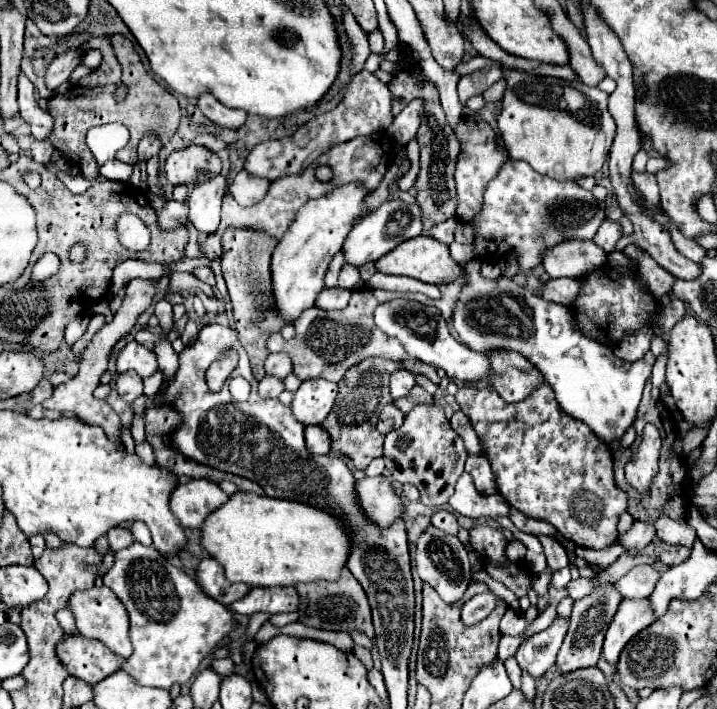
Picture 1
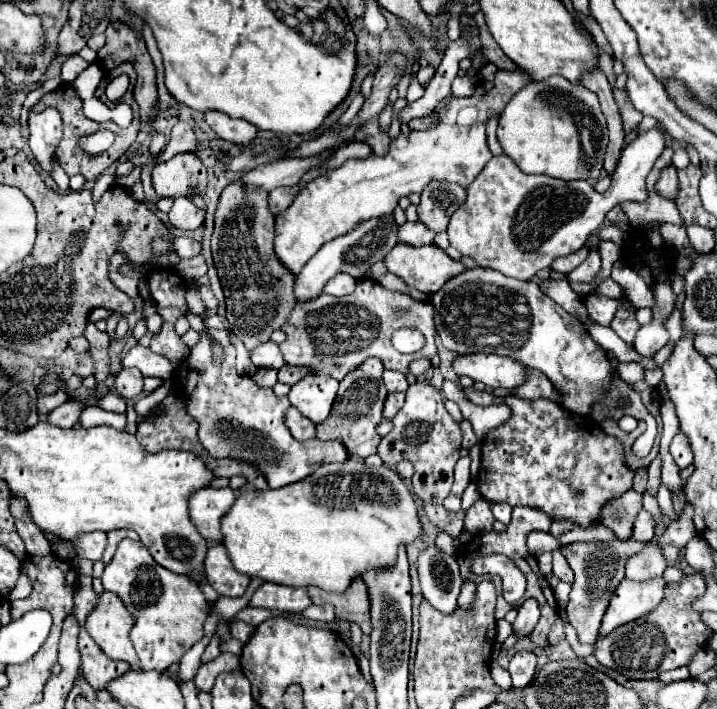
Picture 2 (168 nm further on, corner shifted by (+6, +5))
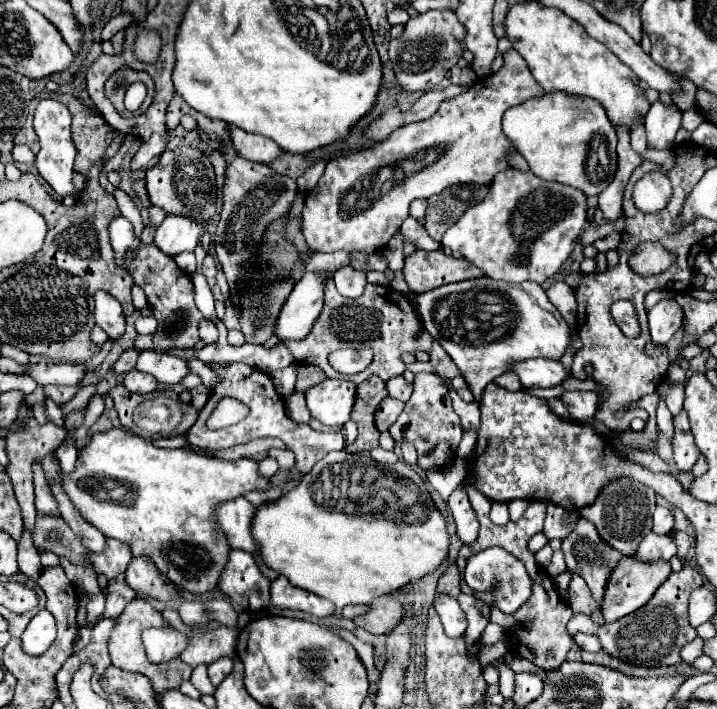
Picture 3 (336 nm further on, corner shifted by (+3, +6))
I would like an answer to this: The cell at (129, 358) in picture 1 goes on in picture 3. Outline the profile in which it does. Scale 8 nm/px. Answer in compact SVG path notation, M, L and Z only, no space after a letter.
M144 350L138 356L136 370L152 374L160 384L178 384L190 370L188 362L184 358L166 354L166 352L156 352L156 350Z

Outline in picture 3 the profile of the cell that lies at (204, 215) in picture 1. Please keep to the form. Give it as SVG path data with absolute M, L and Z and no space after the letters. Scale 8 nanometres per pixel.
M168 214L164 222L156 228L154 244L164 250L164 254L180 254L194 250L200 240L200 224L186 214Z

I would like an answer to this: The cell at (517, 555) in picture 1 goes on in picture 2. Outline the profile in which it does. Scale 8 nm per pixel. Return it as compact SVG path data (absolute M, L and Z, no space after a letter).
M533 531L533 533L527 537L527 547L529 547L529 551L537 557L537 555L541 555L541 553L545 553L545 551L555 551L555 549L559 549L561 545L559 545L549 533Z

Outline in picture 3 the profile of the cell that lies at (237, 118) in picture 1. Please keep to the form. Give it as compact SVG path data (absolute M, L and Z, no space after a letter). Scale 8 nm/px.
M228 124L228 134L230 134L234 150L238 152L240 158L260 162L260 164L268 164L276 156L280 156L280 152L282 152L282 148L276 142L272 142L270 138L246 132L234 124Z

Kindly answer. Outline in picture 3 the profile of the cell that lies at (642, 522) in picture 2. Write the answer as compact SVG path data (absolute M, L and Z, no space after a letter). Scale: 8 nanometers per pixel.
M656 506L654 516L652 516L652 532L654 534L670 534L674 526L674 516L668 508Z

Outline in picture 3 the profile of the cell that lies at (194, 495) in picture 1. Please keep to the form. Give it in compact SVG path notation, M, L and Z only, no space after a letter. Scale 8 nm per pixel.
M246 498L226 500L216 506L216 524L226 534L228 544L232 548L240 548L246 552L254 552L256 544L252 544L250 522L252 522L252 504Z

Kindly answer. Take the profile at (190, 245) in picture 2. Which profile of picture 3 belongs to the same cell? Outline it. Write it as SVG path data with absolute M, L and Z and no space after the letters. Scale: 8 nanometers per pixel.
M182 252L174 258L178 262L178 266L184 270L184 272L194 272L196 270L196 256L194 252Z

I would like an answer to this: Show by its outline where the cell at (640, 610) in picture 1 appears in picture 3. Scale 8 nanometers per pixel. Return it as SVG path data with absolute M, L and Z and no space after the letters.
M624 558L620 560L620 566L616 566L616 570L612 572L612 578L608 580L608 590L604 594L604 608L602 608L602 616L604 622L614 622L626 614L632 614L634 610L642 608L652 596L654 592L660 588L660 584L670 576L670 564L668 562L636 562L636 558Z

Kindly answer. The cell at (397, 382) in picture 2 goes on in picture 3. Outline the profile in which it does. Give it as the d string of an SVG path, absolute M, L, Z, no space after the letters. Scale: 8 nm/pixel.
M394 376L394 378L390 378L390 380L386 382L386 388L388 388L388 394L390 394L392 398L398 398L398 400L402 400L402 402L406 402L406 400L410 398L410 394L412 394L412 384L408 384L408 382L404 380L404 376Z

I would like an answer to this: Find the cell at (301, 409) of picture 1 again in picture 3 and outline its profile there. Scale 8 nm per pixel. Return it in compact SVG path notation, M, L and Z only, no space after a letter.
M324 380L322 384L308 388L304 394L312 418L326 426L344 426L350 420L354 392L356 384L352 382Z

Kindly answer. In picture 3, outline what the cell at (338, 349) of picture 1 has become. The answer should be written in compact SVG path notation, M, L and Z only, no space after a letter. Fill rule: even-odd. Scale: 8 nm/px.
M328 282L326 296L324 296L324 308L322 308L318 320L314 322L310 334L302 340L292 340L292 342L284 342L284 344L288 346L288 350L292 352L296 362L316 364L324 370L324 374L328 378L342 378L342 380L360 384L368 376L378 374L386 382L392 376L402 374L406 370L406 364L402 362L404 352L412 352L412 354L416 354L418 350L430 352L434 338L426 330L422 336L422 330L424 330L424 326L412 306L412 302L404 294L392 290L390 286L386 288L386 286L378 286L378 284L366 284L364 294L356 300L350 300L350 298L344 298L338 294L338 290L334 288L334 282ZM340 348L372 348L374 360L360 374L354 374L354 376L340 374L340 372L332 370L332 366L328 364L328 354L334 350L340 350Z

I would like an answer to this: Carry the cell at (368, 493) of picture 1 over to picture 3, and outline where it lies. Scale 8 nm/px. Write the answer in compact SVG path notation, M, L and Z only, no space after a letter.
M346 450L326 454L308 474L302 476L302 480L296 484L294 490L282 494L274 502L258 506L254 510L254 516L252 516L250 532L252 532L254 542L258 544L258 550L254 552L254 556L260 556L268 568L272 568L278 574L286 576L294 586L304 588L308 592L314 592L314 594L324 596L326 600L334 602L336 608L344 608L346 604L370 604L380 594L392 592L392 590L400 590L402 586L422 578L424 574L434 572L440 566L440 562L446 558L448 546L450 546L448 532L446 532L446 520L436 510L436 506L434 506L434 502L432 502L432 498L430 498L430 494L426 490L424 478L412 466L408 466L408 464L404 464L400 460L396 464L378 464L376 460L372 460L370 454L348 454Z

